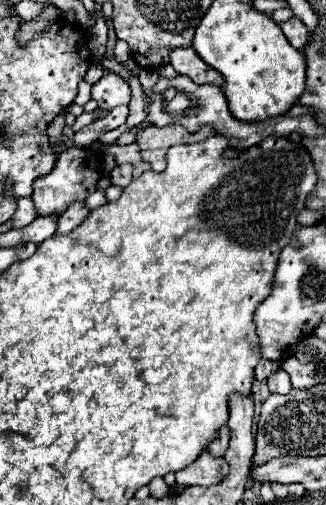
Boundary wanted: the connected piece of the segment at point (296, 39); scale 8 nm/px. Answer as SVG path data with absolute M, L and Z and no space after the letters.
M291 17L287 19L285 23L281 23L281 29L285 33L285 37L289 39L289 43L295 47L295 49L301 49L305 43L307 43L307 27L305 23L299 19L299 17Z

